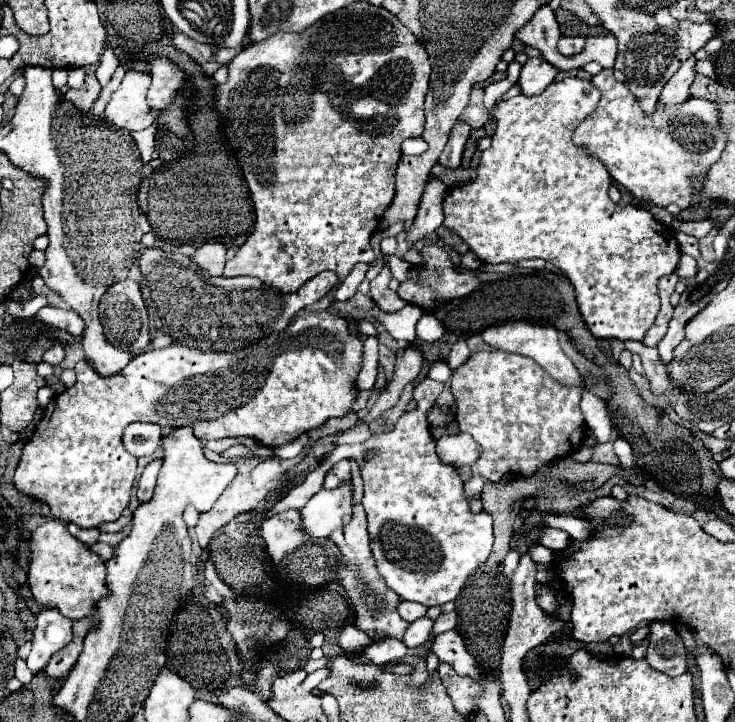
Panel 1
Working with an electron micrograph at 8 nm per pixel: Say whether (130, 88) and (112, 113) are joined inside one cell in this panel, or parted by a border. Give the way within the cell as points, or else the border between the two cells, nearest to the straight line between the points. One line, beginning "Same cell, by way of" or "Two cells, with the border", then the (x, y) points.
Same cell, by way of (125, 105)

